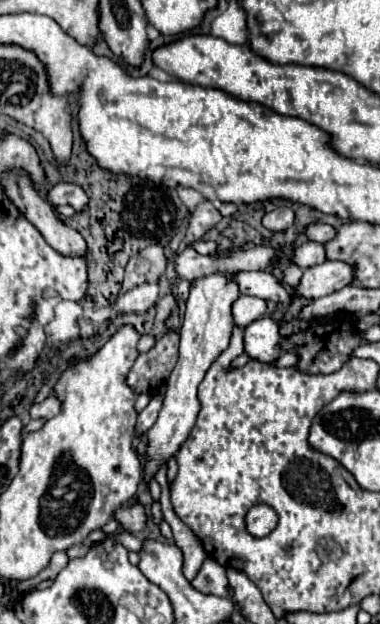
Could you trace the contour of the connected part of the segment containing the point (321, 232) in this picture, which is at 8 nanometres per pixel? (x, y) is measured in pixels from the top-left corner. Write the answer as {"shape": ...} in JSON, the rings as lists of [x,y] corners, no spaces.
{"shape":[[[312,223],[306,227],[306,235],[310,241],[318,241],[318,243],[326,243],[330,239],[334,239],[336,229],[330,225],[322,225],[322,223]]]}

